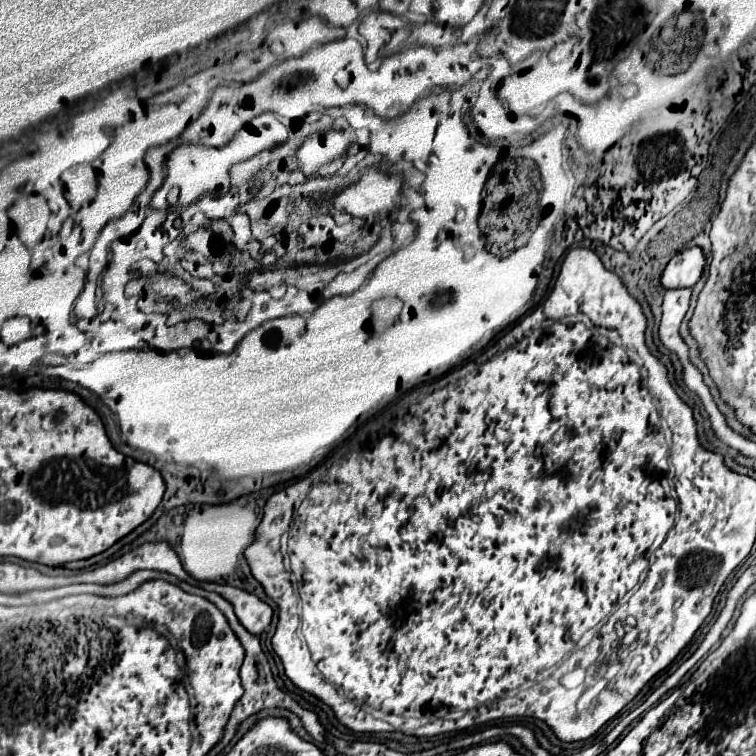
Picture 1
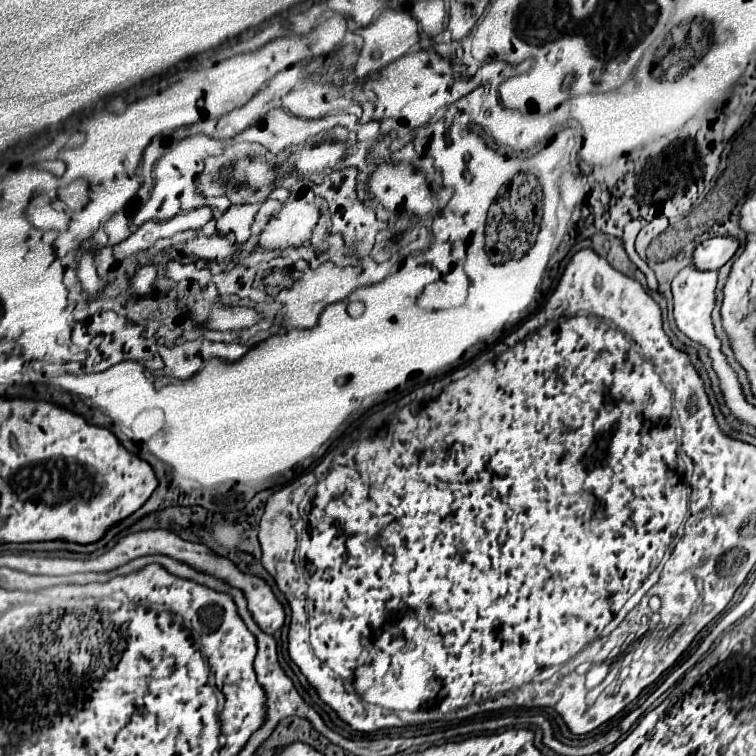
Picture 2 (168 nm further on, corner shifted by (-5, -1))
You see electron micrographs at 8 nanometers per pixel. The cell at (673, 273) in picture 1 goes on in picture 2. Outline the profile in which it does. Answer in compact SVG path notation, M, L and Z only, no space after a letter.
M714 237L702 241L694 249L692 265L702 271L718 271L738 249L738 241L730 237Z

